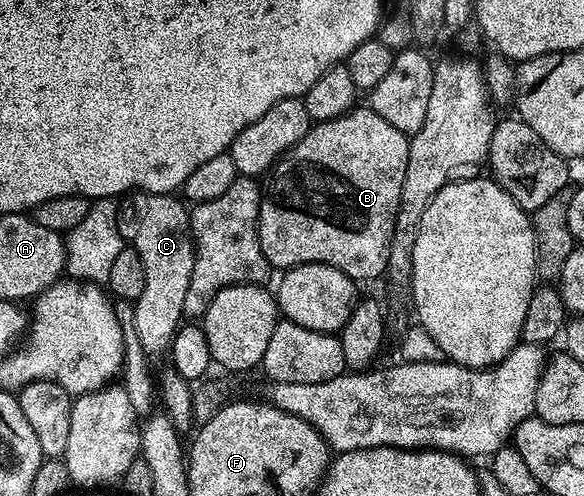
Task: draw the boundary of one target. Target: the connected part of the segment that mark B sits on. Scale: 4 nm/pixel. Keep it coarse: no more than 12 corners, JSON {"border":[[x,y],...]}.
{"border":[[313,123],[260,197],[273,269],[385,275],[409,137]]}

